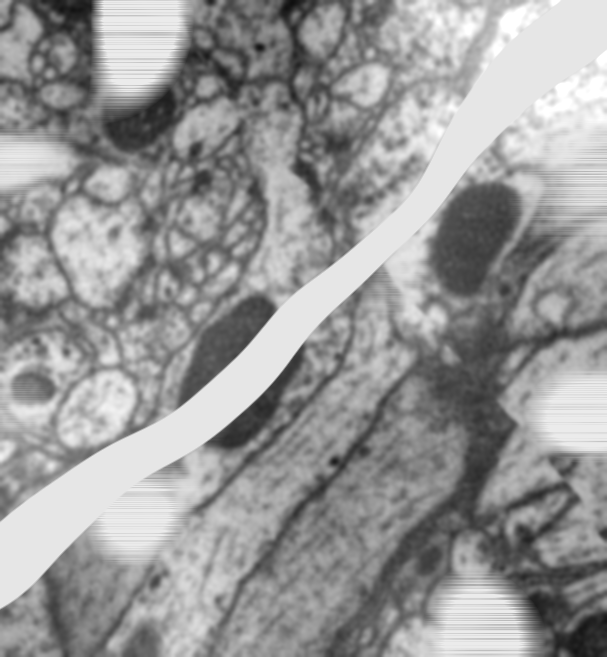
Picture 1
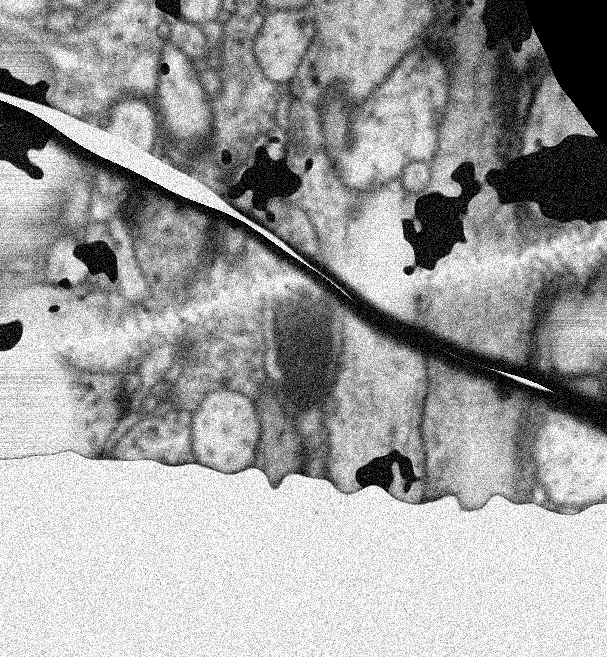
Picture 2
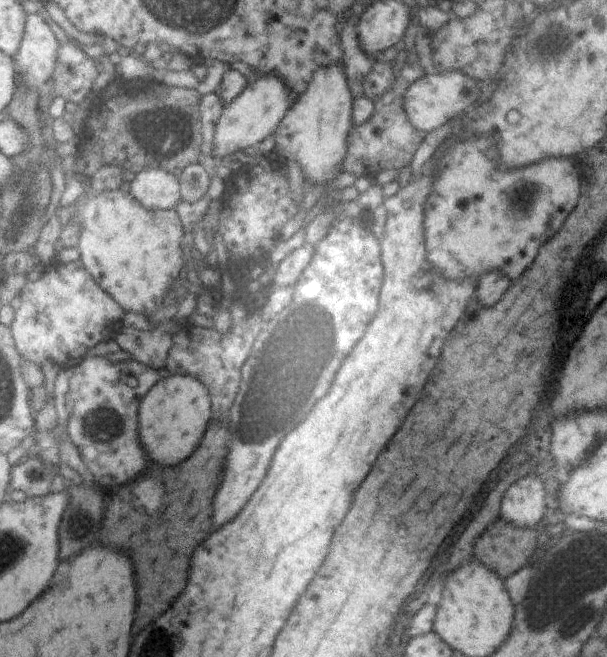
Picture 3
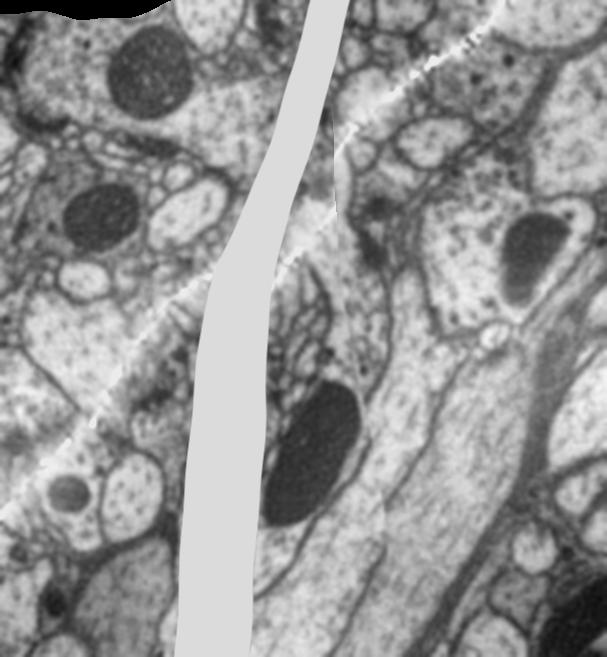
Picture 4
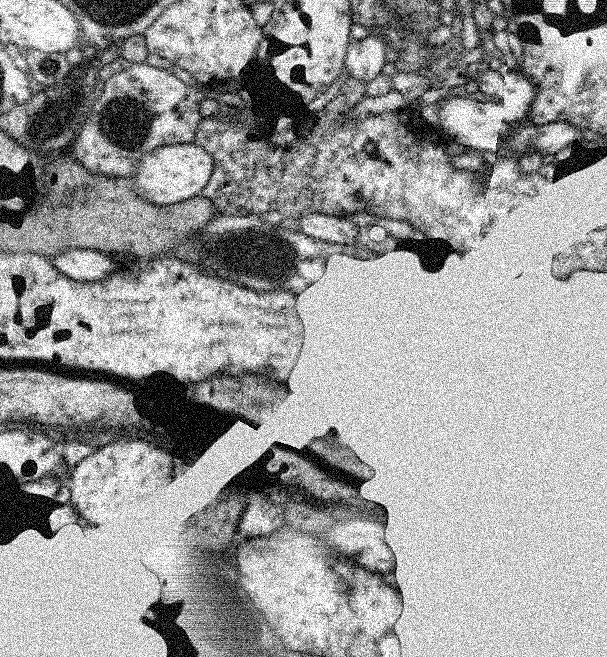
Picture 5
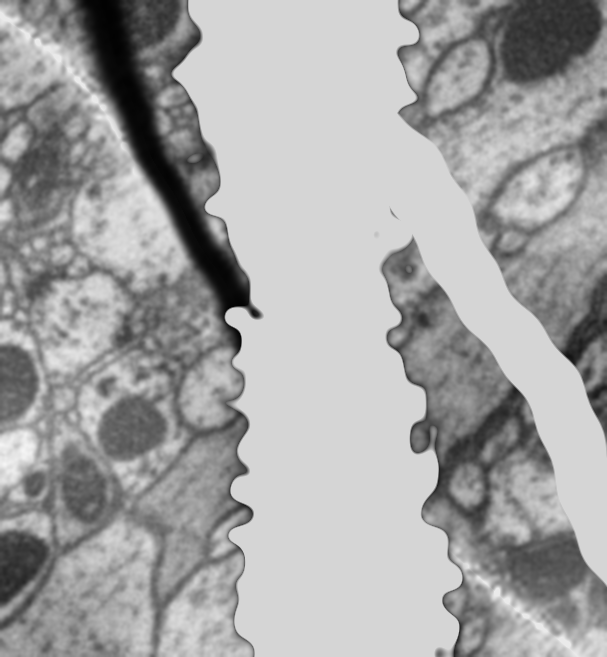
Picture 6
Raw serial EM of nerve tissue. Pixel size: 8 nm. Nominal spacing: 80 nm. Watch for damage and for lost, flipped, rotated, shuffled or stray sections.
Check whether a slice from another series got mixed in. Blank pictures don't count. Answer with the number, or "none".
none

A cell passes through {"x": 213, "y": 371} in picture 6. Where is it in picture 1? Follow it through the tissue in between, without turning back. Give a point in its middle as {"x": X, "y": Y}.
{"x": 97, "y": 412}

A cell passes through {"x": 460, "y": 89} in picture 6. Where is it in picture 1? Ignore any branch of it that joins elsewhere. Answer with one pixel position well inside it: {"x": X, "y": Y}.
{"x": 366, "y": 84}

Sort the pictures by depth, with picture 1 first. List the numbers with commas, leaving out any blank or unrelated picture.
1, 4, 3, 2, 5, 6

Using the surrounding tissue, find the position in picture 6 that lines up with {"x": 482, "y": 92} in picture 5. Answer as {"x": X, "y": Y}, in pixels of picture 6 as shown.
{"x": 183, "y": 105}

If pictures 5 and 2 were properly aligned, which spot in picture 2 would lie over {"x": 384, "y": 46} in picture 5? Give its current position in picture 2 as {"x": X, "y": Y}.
{"x": 59, "y": 237}

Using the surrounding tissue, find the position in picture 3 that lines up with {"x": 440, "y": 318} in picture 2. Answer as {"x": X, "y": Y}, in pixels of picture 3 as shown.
{"x": 423, "y": 407}

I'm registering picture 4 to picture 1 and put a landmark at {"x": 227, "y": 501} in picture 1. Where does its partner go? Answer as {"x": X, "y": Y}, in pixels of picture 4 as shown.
{"x": 301, "y": 571}

